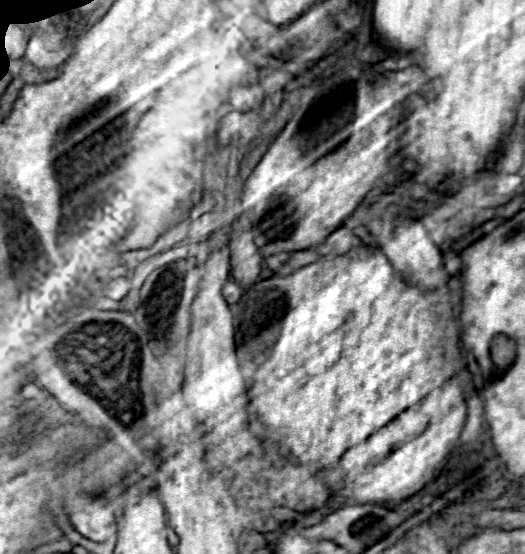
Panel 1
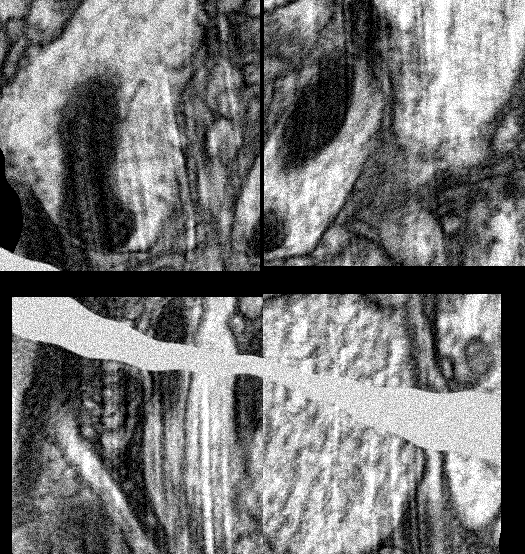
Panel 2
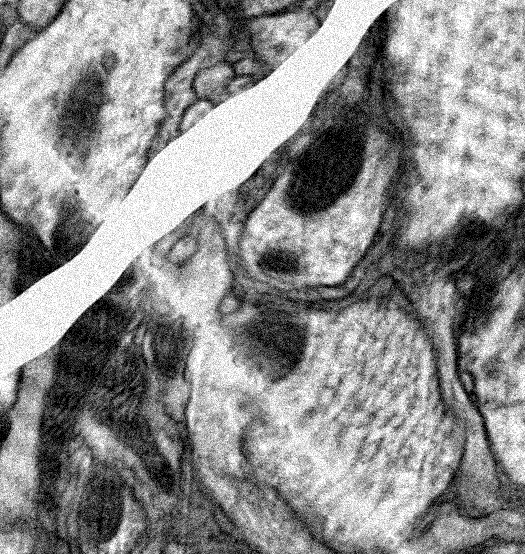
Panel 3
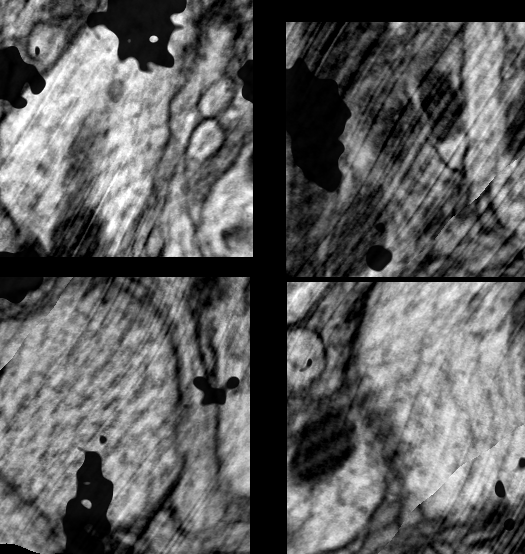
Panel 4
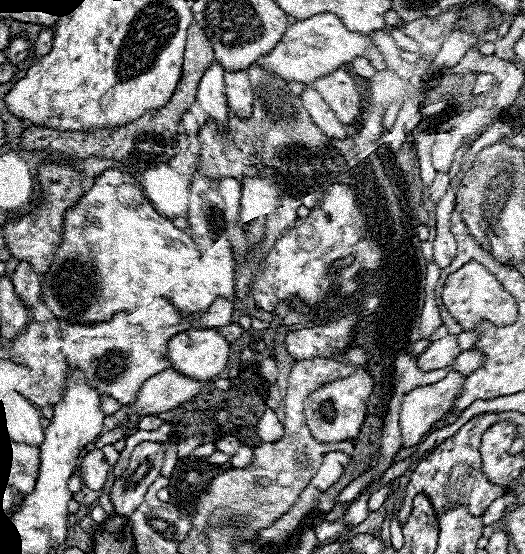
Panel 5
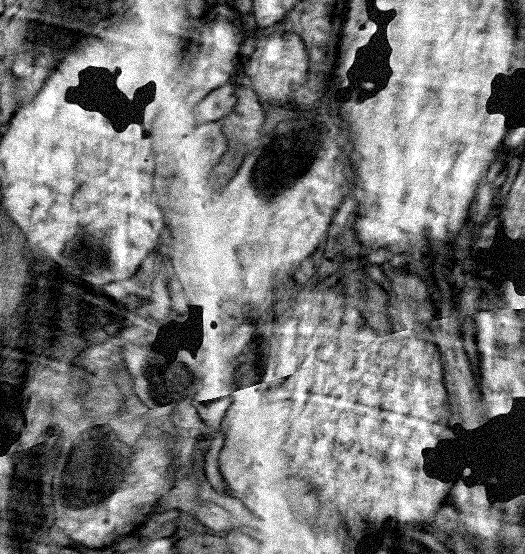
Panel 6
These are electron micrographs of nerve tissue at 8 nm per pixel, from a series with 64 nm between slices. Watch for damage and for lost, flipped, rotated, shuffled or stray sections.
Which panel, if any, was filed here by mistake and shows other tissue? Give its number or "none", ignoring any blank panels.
5

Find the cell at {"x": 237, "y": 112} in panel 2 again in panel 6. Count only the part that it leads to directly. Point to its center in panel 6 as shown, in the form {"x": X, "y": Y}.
{"x": 243, "y": 127}

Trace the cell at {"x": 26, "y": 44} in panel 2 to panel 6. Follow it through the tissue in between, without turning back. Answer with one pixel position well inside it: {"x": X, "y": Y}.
{"x": 7, "y": 97}

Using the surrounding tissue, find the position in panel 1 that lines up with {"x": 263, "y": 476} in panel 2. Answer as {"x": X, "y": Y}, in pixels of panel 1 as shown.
{"x": 301, "y": 408}

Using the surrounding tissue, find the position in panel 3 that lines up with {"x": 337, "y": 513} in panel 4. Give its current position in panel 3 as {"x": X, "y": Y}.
{"x": 331, "y": 253}

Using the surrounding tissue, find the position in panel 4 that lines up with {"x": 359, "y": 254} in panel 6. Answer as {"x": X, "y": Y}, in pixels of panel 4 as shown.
{"x": 426, "y": 532}

